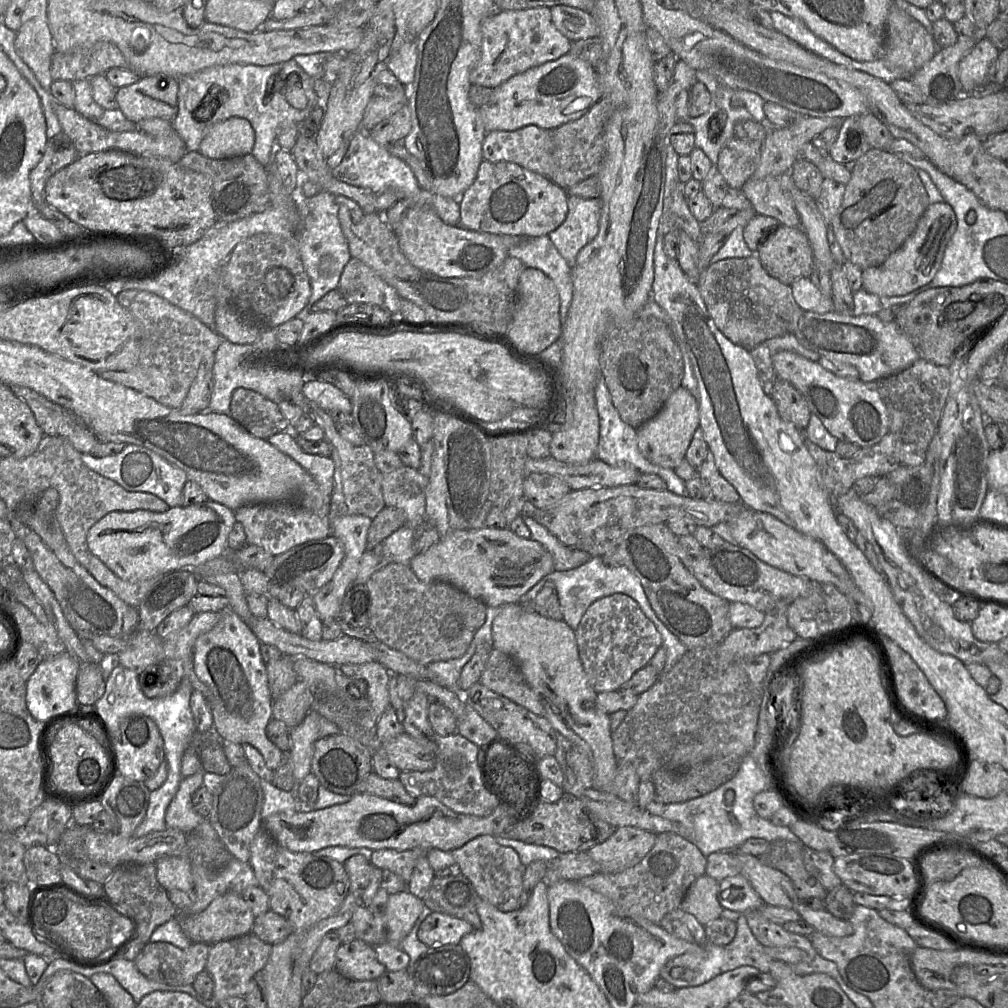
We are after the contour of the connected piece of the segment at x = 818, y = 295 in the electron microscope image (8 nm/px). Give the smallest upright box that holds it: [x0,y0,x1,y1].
[790,277,834,314]

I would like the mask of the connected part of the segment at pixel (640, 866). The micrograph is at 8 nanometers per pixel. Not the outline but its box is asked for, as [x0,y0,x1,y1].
[578,832,706,925]

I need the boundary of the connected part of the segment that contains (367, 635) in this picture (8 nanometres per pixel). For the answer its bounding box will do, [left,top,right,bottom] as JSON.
[336,584,379,643]

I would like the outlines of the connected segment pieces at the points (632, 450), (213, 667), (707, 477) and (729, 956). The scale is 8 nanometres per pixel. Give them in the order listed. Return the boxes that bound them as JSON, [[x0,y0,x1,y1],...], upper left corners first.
[[595,380,688,496],[193,608,286,771],[698,449,740,502],[661,914,805,986]]

